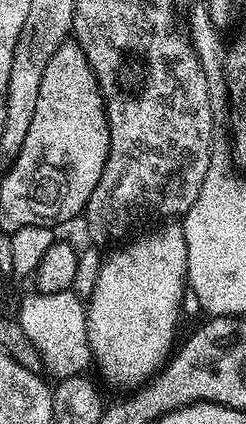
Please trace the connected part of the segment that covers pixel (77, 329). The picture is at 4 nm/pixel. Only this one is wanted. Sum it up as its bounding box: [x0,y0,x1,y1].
[16,290,94,379]

